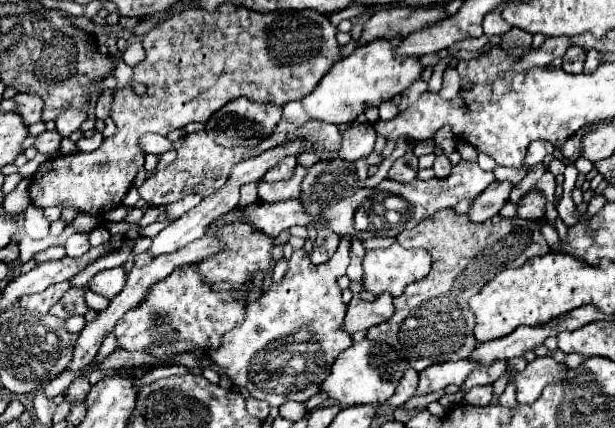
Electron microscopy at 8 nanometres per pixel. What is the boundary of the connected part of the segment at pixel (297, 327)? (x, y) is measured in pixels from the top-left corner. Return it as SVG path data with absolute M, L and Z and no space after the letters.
M342 239L334 257L324 265L314 265L304 251L294 251L288 263L288 271L282 281L272 283L270 289L256 301L246 307L246 319L242 327L232 329L224 335L222 345L208 355L220 367L224 367L224 375L230 375L238 387L246 387L252 397L268 401L272 407L280 407L286 401L306 401L308 397L318 393L320 383L332 369L334 359L352 345L352 339L346 331L340 331L340 323L346 315L346 305L340 297L340 287L336 283L338 275L346 273L350 263L350 241Z

